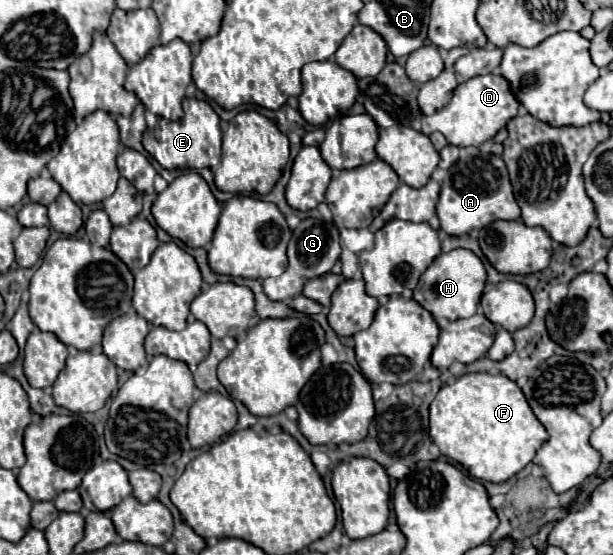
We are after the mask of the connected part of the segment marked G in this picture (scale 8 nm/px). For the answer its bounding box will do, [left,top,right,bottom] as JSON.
[262,218,340,302]

